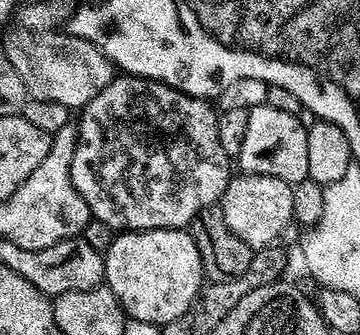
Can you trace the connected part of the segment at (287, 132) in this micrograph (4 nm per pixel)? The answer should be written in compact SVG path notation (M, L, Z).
M268 103L252 106L247 115L247 131L243 131L240 168L248 173L278 177L292 186L308 178L307 125L301 119L298 114L279 111L279 107L271 107Z

